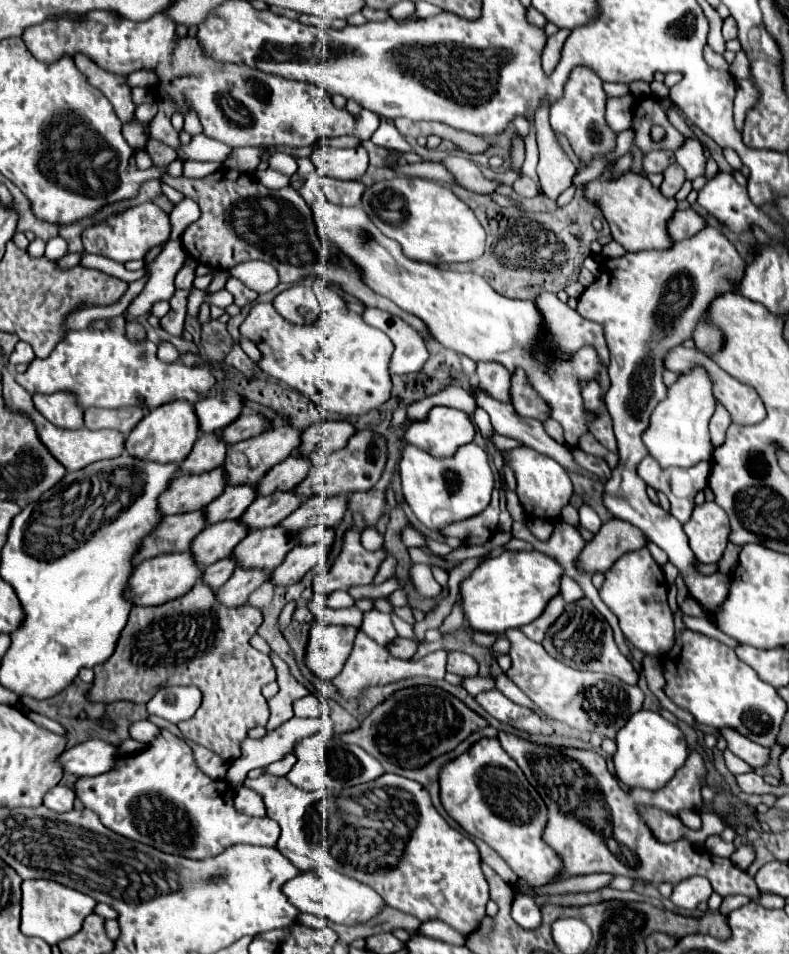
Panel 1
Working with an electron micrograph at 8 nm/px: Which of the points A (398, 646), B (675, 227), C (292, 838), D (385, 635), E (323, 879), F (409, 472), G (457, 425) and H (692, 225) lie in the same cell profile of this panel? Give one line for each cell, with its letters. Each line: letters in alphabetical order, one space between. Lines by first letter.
A
B H
C
D
E
F
G

